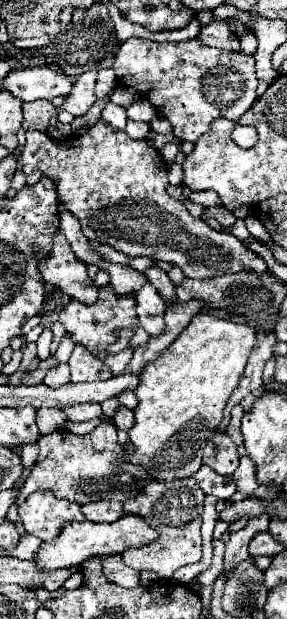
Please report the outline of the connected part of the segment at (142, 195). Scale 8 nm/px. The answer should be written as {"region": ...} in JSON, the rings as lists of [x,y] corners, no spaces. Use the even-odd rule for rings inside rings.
{"region":[[[103,120],[85,134],[65,140],[53,140],[47,132],[27,130],[21,170],[25,176],[31,172],[49,176],[55,182],[59,202],[81,222],[81,232],[89,240],[109,244],[131,258],[147,256],[171,262],[193,280],[267,268],[265,260],[239,238],[229,232],[215,232],[205,220],[193,218],[179,200],[167,194],[167,166],[147,140],[131,140]]]}

